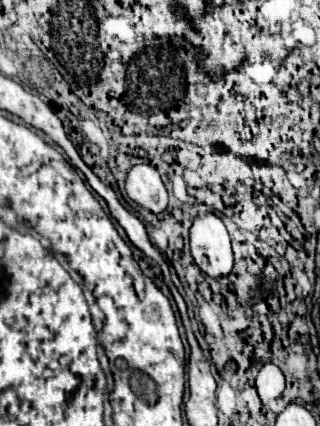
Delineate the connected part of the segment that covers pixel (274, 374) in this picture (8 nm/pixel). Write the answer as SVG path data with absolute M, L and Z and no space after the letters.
M267 362L255 378L255 388L261 404L271 404L279 400L285 390L285 376L273 362Z

